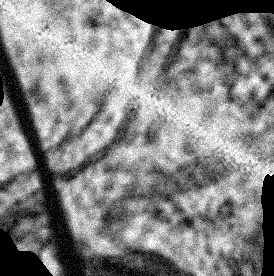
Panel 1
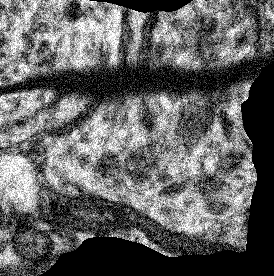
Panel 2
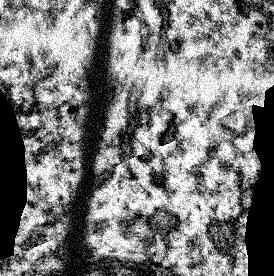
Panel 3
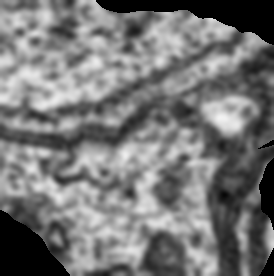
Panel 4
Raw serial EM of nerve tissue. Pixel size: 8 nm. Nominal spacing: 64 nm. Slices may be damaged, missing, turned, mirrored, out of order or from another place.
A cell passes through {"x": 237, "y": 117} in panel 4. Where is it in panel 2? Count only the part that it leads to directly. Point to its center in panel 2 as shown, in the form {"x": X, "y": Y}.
{"x": 13, "y": 174}

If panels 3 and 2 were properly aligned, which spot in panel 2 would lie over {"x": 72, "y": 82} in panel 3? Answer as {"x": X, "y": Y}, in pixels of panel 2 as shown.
{"x": 13, "y": 56}

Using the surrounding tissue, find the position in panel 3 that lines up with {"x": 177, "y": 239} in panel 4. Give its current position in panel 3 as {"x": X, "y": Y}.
{"x": 207, "y": 245}

